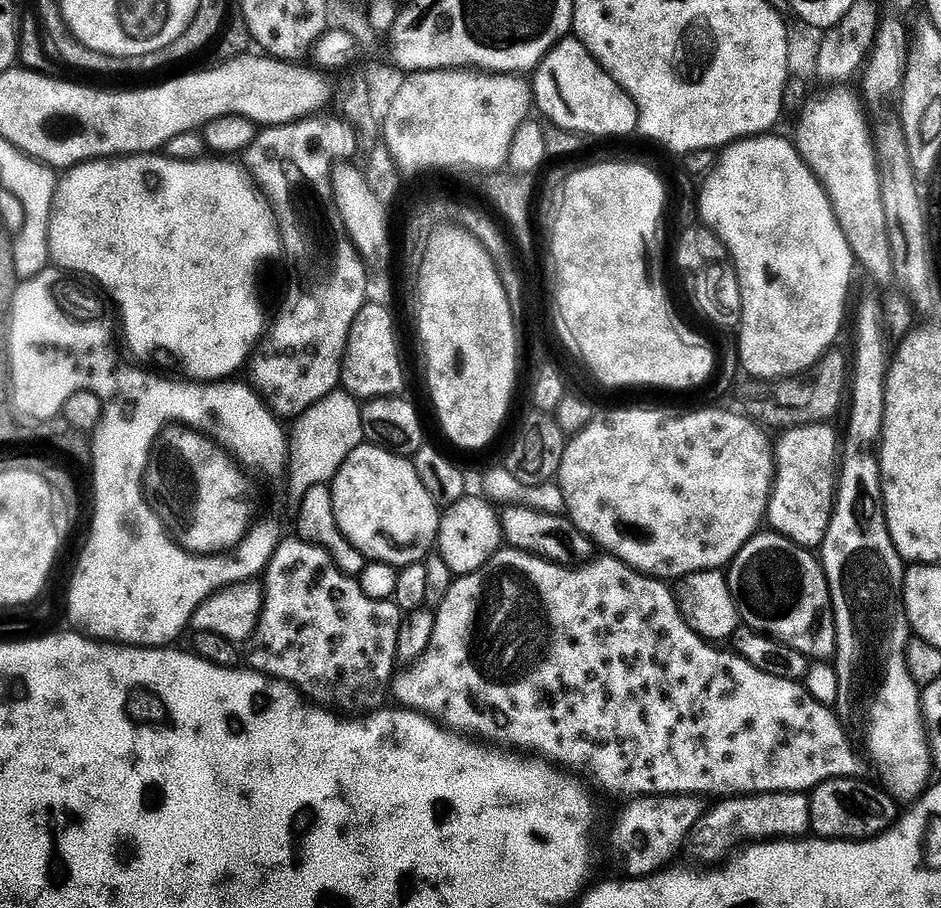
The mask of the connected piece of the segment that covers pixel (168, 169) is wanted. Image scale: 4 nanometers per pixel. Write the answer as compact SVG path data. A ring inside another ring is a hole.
M125 154L119 158L95 159L87 163L78 164L73 168L67 169L59 177L56 193L54 194L54 206L52 207L52 217L50 218L50 238L48 239L48 254L51 263L57 269L63 270L68 274L79 274L87 276L89 281L95 282L104 289L109 301L114 305L118 313L118 324L124 327L124 340L128 343L128 348L140 360L153 360L156 364L177 364L185 372L187 379L192 382L224 382L232 376L240 367L247 365L253 359L261 339L256 337L256 332L260 332L260 316L256 316L256 304L252 304L252 268L256 268L256 256L268 257L271 247L276 247L276 232L280 228L273 228L274 223L278 221L278 215L272 209L273 201L261 193L257 181L252 180L236 164L231 164L228 158L197 158L192 160L177 160L167 154Z

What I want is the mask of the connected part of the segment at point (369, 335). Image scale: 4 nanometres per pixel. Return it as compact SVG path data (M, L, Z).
M365 302L348 335L340 378L343 391L361 402L403 393L404 364L400 361L400 340L396 337L396 320L388 307L384 302Z

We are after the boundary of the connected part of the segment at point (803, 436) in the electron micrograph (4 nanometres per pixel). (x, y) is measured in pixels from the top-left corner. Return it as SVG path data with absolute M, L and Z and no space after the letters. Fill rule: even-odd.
M831 423L801 424L799 428L789 428L779 433L780 441L774 444L774 479L772 496L768 499L767 523L771 531L780 532L798 546L809 550L821 547L826 538L826 530L832 521L832 511L836 509L836 490L840 465L842 463L842 440L832 429Z

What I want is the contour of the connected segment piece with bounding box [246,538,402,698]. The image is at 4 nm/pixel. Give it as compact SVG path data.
M299 538L291 539L281 539L272 561L268 563L262 580L264 608L250 640L252 653L249 656L247 653L246 660L252 663L249 664L251 671L291 684L306 698L306 690L302 690L298 682L312 682L320 678L322 672L326 672L324 656L396 656L402 613L392 600L370 598L362 590L359 579L344 573L326 550Z

